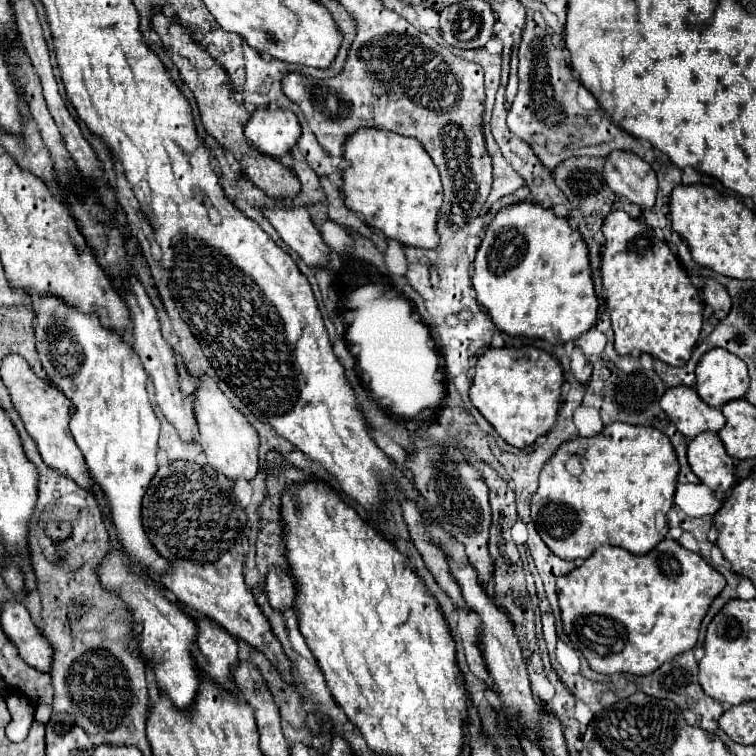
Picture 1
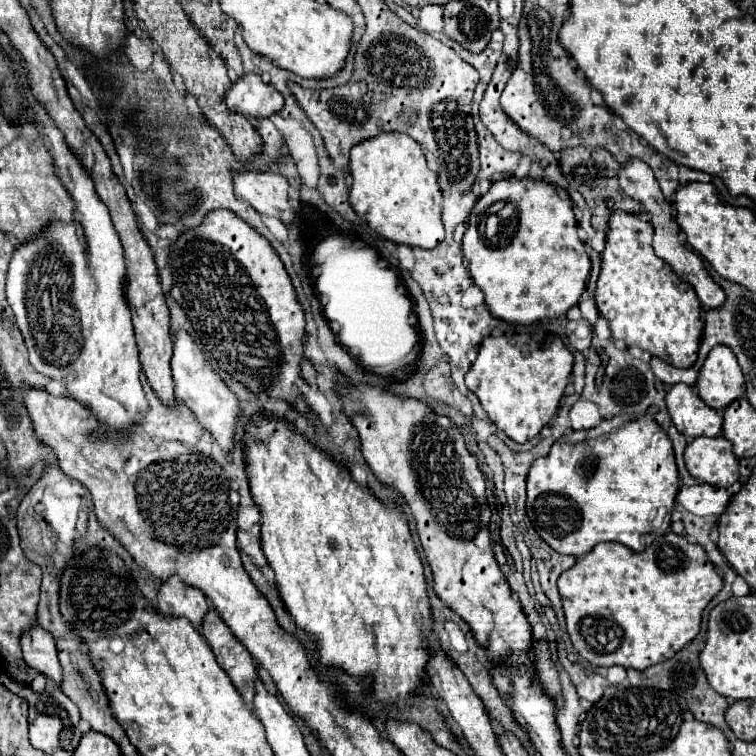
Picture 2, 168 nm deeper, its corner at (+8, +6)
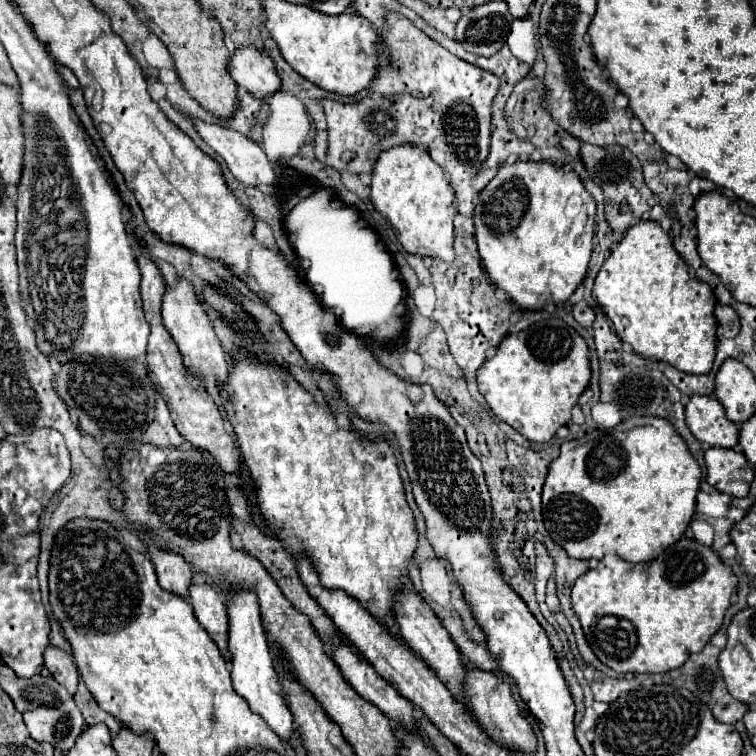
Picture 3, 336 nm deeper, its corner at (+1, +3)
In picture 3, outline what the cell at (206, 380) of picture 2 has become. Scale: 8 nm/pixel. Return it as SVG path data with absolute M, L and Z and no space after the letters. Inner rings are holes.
M178 278L174 286L168 286L162 298L162 318L164 318L164 326L166 330L172 334L174 342L178 344L184 364L196 374L200 376L206 384L214 382L220 384L226 380L228 376L228 366L230 366L230 356L222 350L220 340L214 332L214 326L202 306L202 302L198 300L198 294L194 290L194 286L186 280L186 278Z

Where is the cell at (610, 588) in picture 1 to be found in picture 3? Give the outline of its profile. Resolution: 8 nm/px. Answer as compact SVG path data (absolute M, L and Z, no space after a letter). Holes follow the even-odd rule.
M682 538L666 548L658 560L648 564L628 564L618 556L604 556L594 570L588 570L576 580L572 588L572 606L582 622L590 648L602 664L620 674L656 674L680 668L690 654L700 652L708 644L722 626L736 588L738 578L710 546Z

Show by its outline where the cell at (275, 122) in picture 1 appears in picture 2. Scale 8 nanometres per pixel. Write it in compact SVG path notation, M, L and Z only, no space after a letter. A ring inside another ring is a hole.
M239 77L227 91L225 103L231 113L239 113L251 121L277 115L285 105L283 95L265 85L261 77Z

